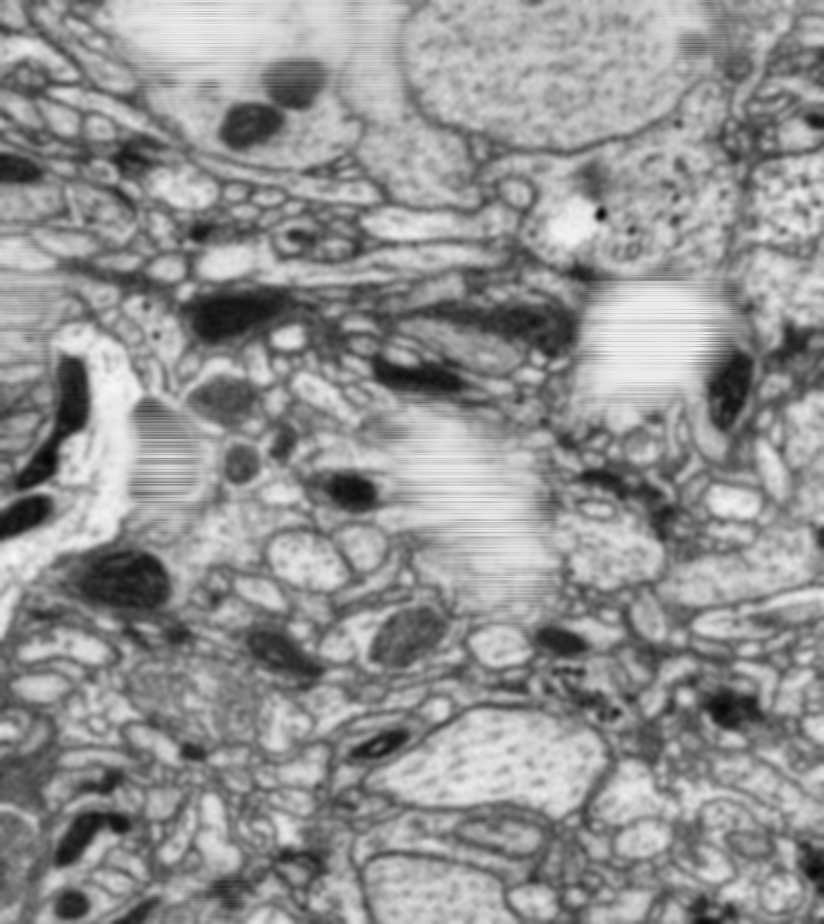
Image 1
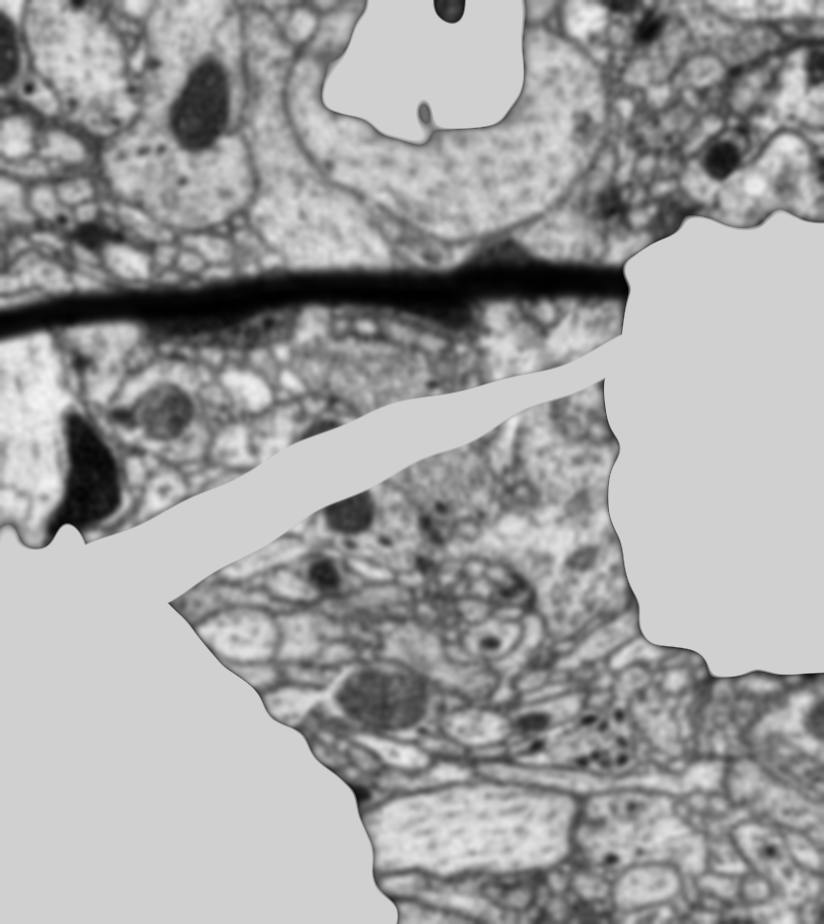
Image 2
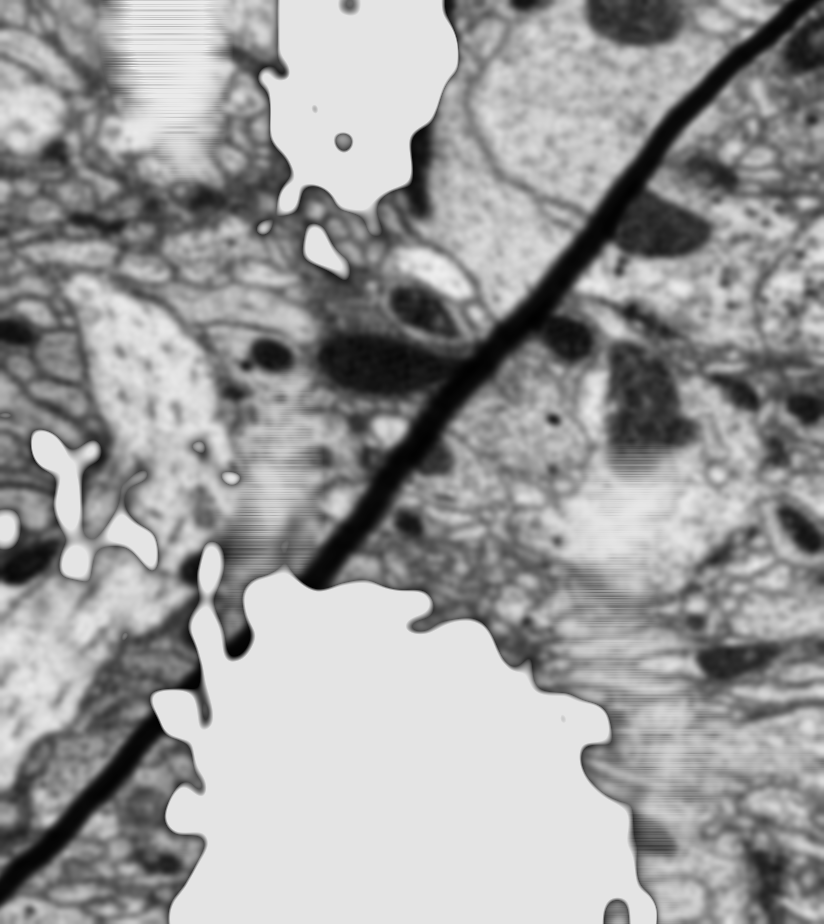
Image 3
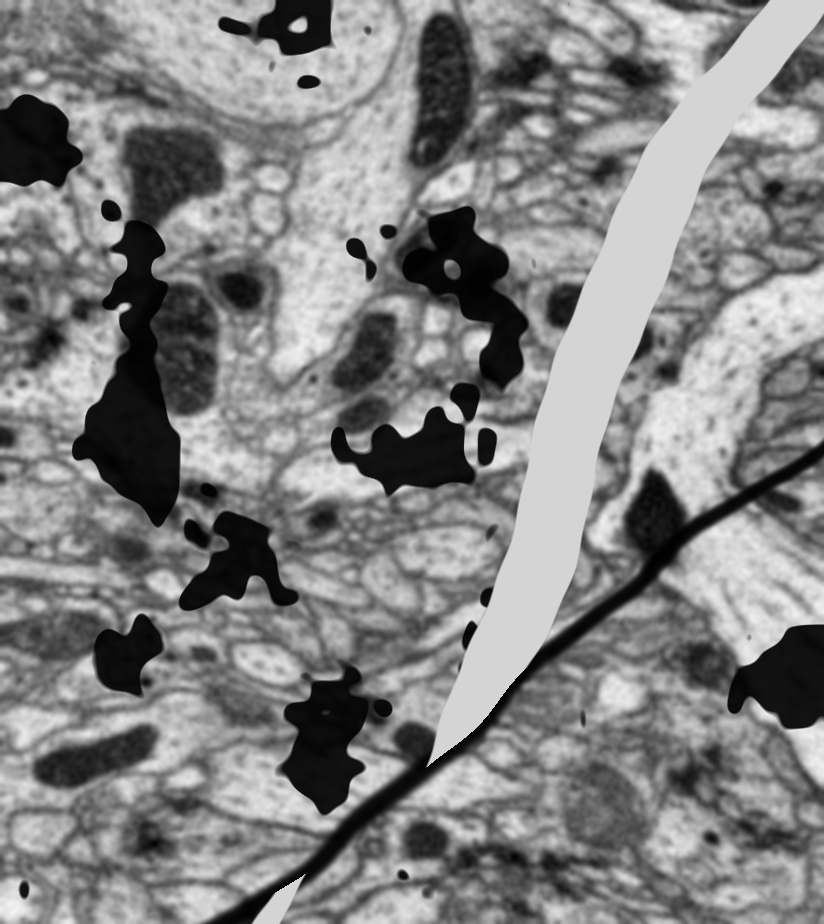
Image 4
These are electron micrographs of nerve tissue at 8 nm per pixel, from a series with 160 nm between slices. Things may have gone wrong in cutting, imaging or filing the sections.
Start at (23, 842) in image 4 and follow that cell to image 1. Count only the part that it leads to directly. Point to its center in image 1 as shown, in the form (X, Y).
(645, 840)

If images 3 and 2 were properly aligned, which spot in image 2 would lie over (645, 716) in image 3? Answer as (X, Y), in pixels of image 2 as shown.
(597, 718)

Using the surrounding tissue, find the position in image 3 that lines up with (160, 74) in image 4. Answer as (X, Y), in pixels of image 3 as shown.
(672, 160)

